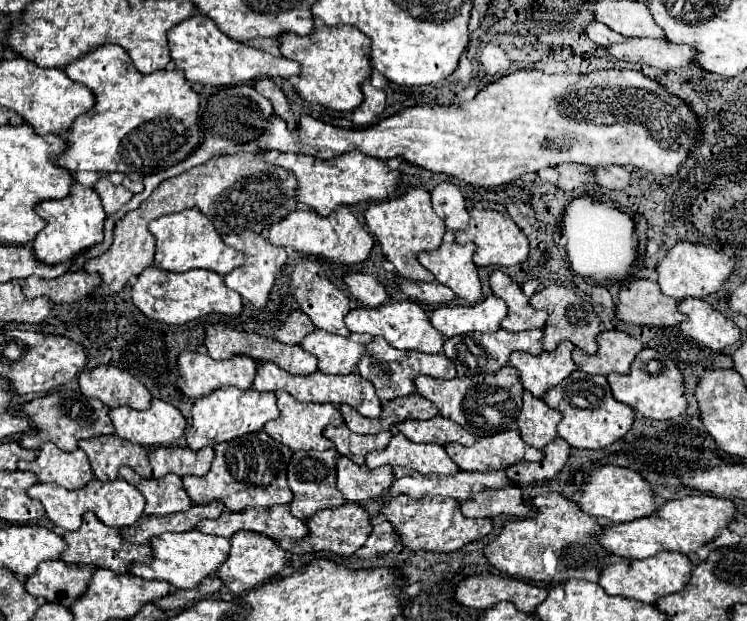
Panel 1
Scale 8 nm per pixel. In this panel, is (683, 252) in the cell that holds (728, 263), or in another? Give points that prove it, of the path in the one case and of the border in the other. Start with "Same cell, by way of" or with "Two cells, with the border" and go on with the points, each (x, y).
Same cell, by way of (725, 267)

